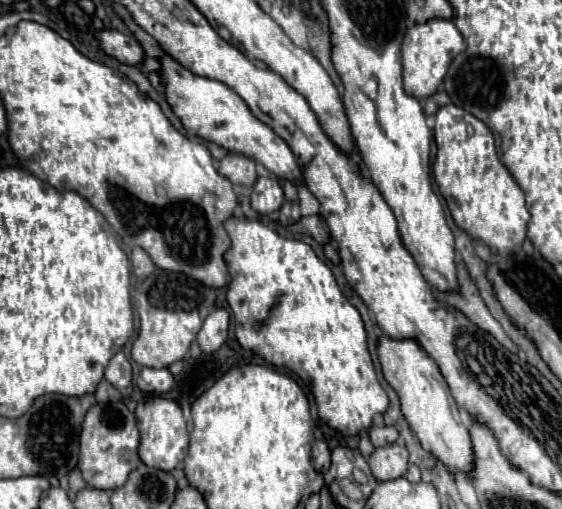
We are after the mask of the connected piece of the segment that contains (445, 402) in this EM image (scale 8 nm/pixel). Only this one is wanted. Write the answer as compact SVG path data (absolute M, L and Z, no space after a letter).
M380 336L378 360L380 360L386 382L398 392L402 414L406 416L412 432L418 436L422 448L432 452L438 460L442 460L450 472L456 472L456 470L470 472L474 464L470 434L466 426L462 424L458 406L454 398L450 396L444 376L440 374L436 362L428 356L428 352L412 338L396 340L388 336Z

